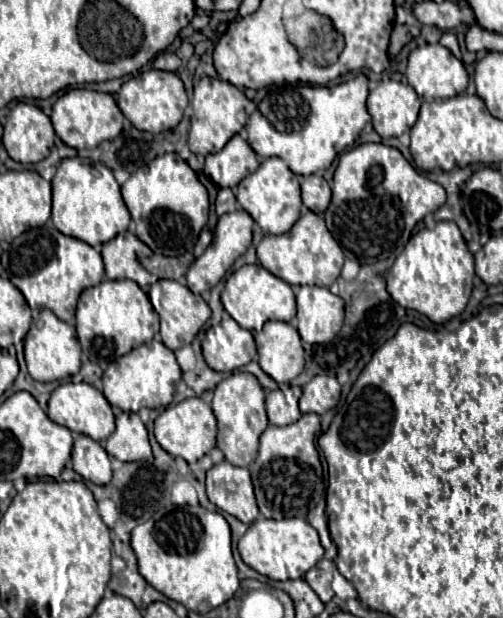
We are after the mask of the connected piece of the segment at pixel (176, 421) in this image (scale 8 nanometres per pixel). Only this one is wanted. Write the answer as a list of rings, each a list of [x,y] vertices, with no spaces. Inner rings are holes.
[[[191,397],[177,405],[169,405],[155,419],[155,439],[159,441],[159,445],[169,455],[183,457],[187,463],[195,463],[203,455],[207,455],[215,447],[215,435],[217,435],[217,421],[215,421],[213,409],[199,397]]]

